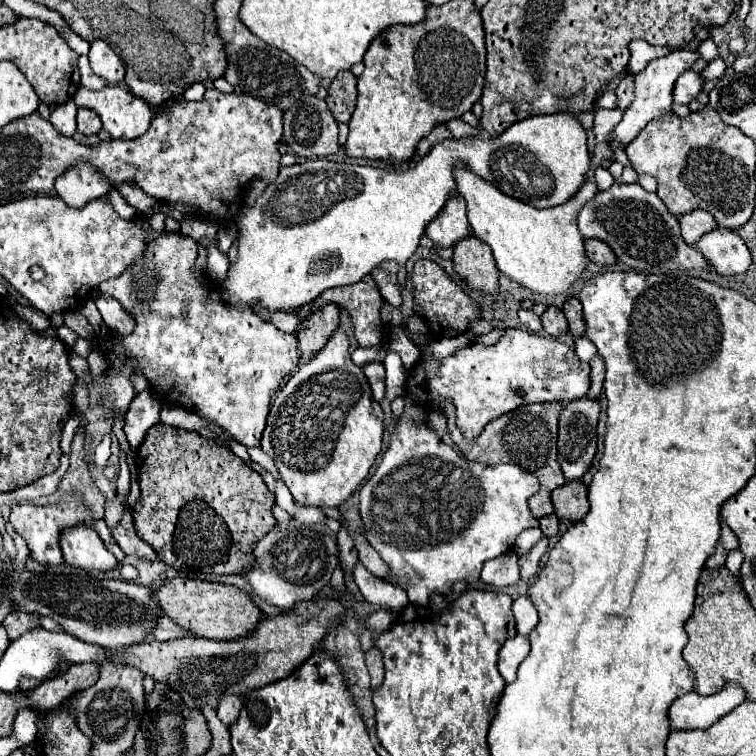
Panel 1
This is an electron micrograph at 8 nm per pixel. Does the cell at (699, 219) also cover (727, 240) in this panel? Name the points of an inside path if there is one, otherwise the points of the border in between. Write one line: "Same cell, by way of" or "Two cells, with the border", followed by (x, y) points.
Two cells, with the border (696, 245), (704, 234), (711, 232), (719, 225)

